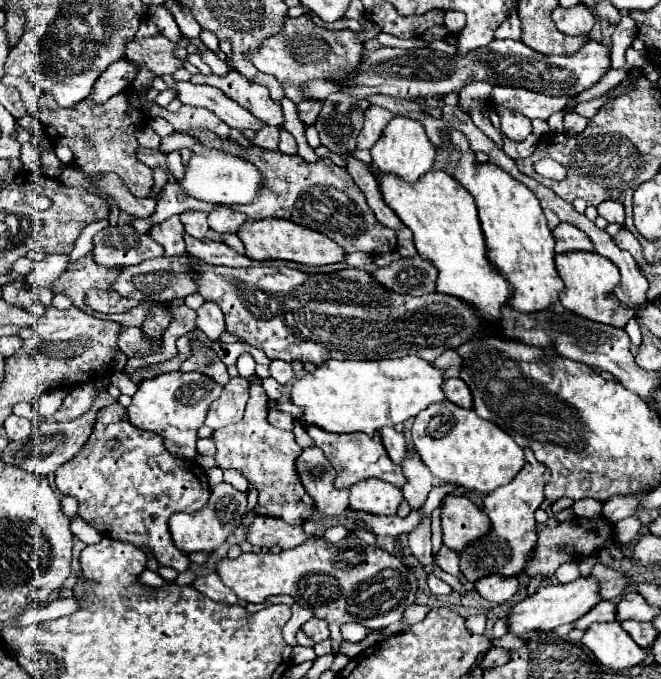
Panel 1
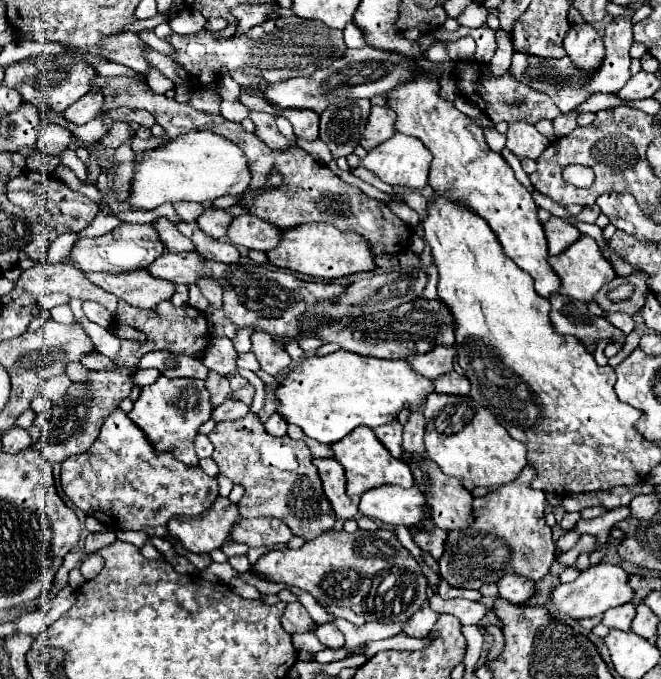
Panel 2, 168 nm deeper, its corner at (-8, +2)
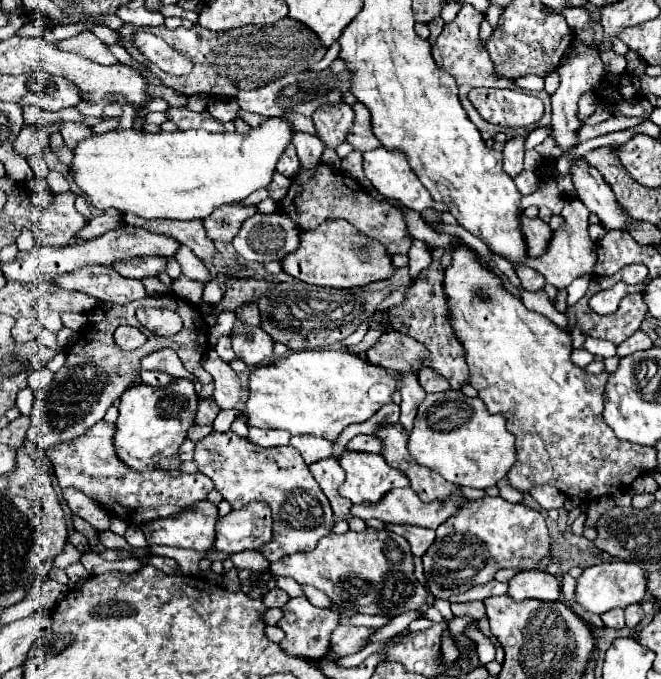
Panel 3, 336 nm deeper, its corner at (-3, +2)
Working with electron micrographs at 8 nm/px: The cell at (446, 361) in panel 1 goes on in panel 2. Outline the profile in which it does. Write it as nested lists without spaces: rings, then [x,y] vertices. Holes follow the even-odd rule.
[[[440,346],[440,350],[432,350],[432,354],[422,354],[420,358],[410,358],[410,364],[418,374],[434,380],[442,374],[448,374],[448,370],[454,368],[452,360],[454,360],[454,348]]]

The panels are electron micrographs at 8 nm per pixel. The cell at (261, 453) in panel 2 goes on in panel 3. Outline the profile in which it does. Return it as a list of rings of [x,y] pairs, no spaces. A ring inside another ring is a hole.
[[[211,432],[195,444],[193,460],[197,462],[199,472],[213,480],[215,490],[233,508],[241,508],[243,504],[253,500],[271,504],[273,536],[265,546],[259,548],[259,552],[269,562],[277,562],[287,554],[313,550],[323,536],[331,534],[335,520],[329,500],[321,492],[319,484],[309,472],[309,466],[293,446],[259,450],[259,446],[251,444],[247,438],[235,436],[233,432]]]

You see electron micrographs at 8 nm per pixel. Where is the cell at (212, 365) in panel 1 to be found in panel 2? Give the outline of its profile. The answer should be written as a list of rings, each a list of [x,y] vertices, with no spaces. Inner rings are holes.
[[[210,370],[208,378],[206,378],[206,386],[208,386],[210,394],[212,394],[212,404],[214,406],[220,406],[228,398],[228,394],[232,394],[232,388],[230,388],[228,378],[216,374],[214,370]]]

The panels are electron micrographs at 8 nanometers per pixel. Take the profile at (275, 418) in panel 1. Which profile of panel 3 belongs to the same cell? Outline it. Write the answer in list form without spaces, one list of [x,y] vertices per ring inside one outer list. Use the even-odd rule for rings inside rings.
[[[249,428],[247,436],[255,446],[259,448],[273,448],[273,446],[287,446],[291,434],[287,430],[261,430],[261,428]]]

